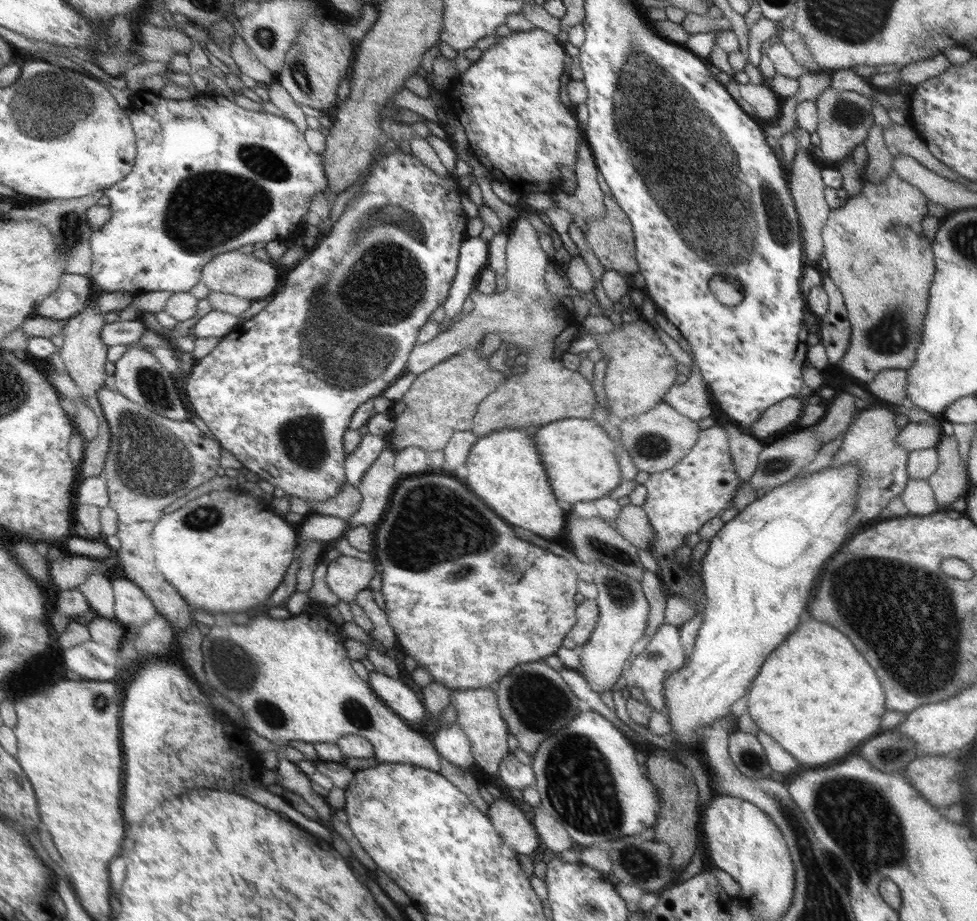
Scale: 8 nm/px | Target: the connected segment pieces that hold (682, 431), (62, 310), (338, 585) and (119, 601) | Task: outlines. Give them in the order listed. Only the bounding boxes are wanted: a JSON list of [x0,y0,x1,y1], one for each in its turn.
[[618,402,699,473],[37,273,91,321],[325,554,375,604],[113,577,159,626]]

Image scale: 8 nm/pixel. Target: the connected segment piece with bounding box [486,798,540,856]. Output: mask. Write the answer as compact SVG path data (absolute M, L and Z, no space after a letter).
M493 799L487 807L486 814L494 829L502 837L502 841L510 846L517 854L529 856L535 846L540 843L536 830L527 822L527 818L513 808L513 804L503 799Z

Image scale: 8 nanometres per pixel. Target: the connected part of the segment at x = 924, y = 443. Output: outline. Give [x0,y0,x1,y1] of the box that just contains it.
[896,416,942,451]

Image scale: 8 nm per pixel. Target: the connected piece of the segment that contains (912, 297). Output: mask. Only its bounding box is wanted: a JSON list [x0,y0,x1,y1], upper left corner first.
[822,170,934,383]

